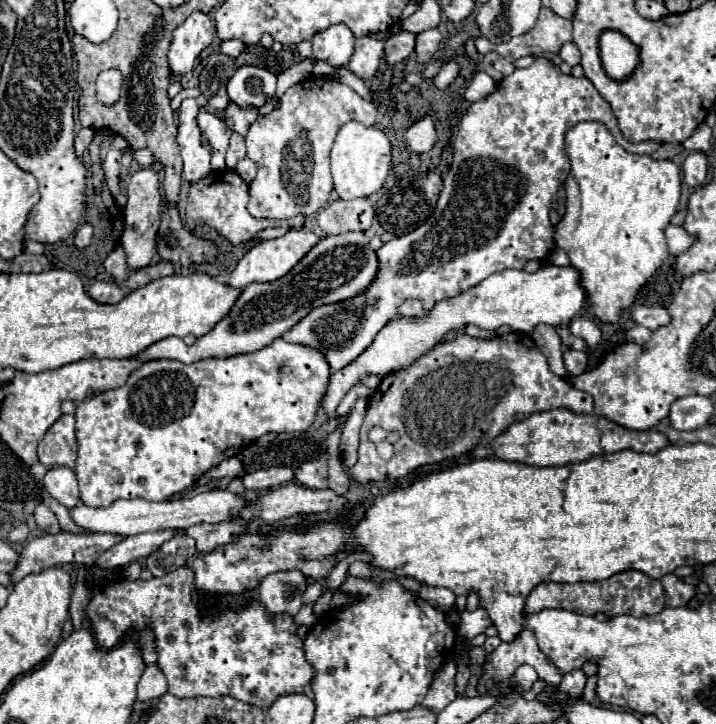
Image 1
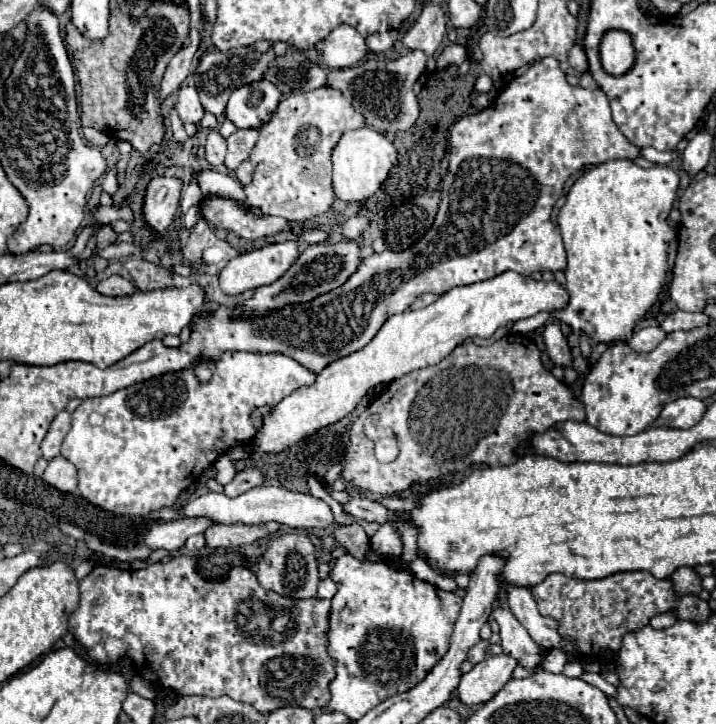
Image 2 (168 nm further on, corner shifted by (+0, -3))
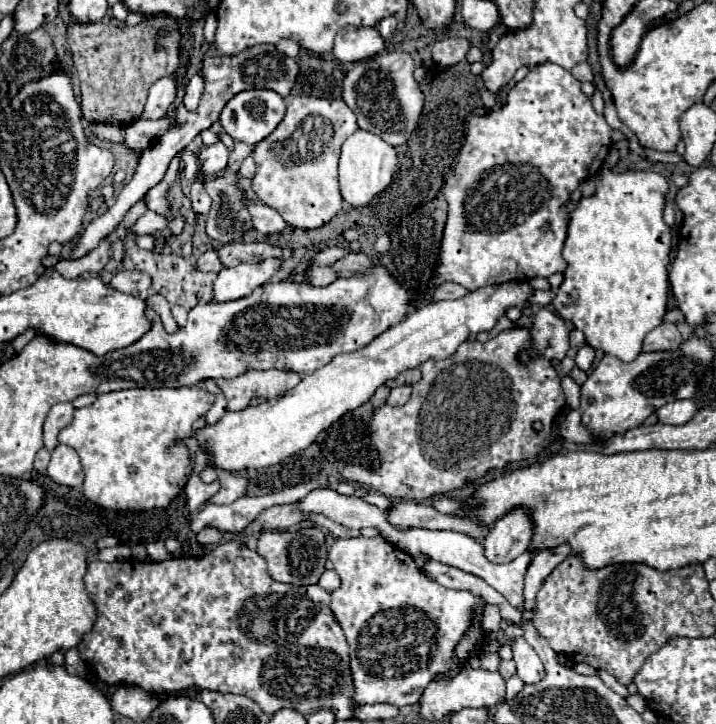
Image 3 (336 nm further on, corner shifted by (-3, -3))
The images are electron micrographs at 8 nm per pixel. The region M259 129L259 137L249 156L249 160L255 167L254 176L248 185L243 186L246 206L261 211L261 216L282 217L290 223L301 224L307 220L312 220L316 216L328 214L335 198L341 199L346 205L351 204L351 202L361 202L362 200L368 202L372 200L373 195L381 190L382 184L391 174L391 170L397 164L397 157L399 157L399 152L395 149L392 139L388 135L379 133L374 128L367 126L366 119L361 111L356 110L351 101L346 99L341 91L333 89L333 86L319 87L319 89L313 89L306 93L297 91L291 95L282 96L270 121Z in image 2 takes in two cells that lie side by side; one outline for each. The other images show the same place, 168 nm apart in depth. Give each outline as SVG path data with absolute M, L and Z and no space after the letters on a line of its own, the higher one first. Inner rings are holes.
M333 86L319 87L306 93L297 91L291 95L282 96L270 121L259 128L259 137L249 156L255 171L252 181L243 186L246 206L261 211L261 216L282 217L296 224L328 214L335 201L332 150L344 133L361 127L367 127L364 115L355 109L341 91L333 89Z
M370 126L344 133L331 153L335 198L341 199L346 205L372 200L396 166L397 157L399 152L395 149L392 139Z

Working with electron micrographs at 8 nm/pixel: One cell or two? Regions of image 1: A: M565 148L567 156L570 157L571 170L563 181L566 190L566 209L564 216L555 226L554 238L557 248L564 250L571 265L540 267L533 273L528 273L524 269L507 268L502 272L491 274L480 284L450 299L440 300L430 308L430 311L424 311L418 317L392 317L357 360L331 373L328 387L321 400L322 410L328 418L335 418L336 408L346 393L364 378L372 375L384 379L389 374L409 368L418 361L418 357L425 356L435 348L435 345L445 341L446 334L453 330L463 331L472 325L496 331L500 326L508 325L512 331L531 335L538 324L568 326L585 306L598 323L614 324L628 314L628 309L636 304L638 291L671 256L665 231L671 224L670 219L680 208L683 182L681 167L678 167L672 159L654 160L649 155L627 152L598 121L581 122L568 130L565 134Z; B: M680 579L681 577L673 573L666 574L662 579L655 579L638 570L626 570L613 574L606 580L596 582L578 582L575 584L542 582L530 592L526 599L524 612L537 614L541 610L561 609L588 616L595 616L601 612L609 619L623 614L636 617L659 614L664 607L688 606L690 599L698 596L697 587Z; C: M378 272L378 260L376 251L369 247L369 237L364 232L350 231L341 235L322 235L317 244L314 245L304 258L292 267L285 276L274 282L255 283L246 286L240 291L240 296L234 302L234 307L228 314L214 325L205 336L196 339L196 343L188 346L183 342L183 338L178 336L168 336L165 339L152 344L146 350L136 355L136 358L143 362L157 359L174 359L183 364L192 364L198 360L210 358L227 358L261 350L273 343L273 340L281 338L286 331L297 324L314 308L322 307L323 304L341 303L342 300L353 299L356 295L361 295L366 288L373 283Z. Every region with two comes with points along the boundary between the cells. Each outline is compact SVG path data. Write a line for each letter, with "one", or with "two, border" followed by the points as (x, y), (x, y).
A: two, border (571, 264), (579, 274), (580, 284), (585, 293), (584, 303), (586, 305)
B: two, border (661, 579), (664, 593), (665, 606)
C: one

